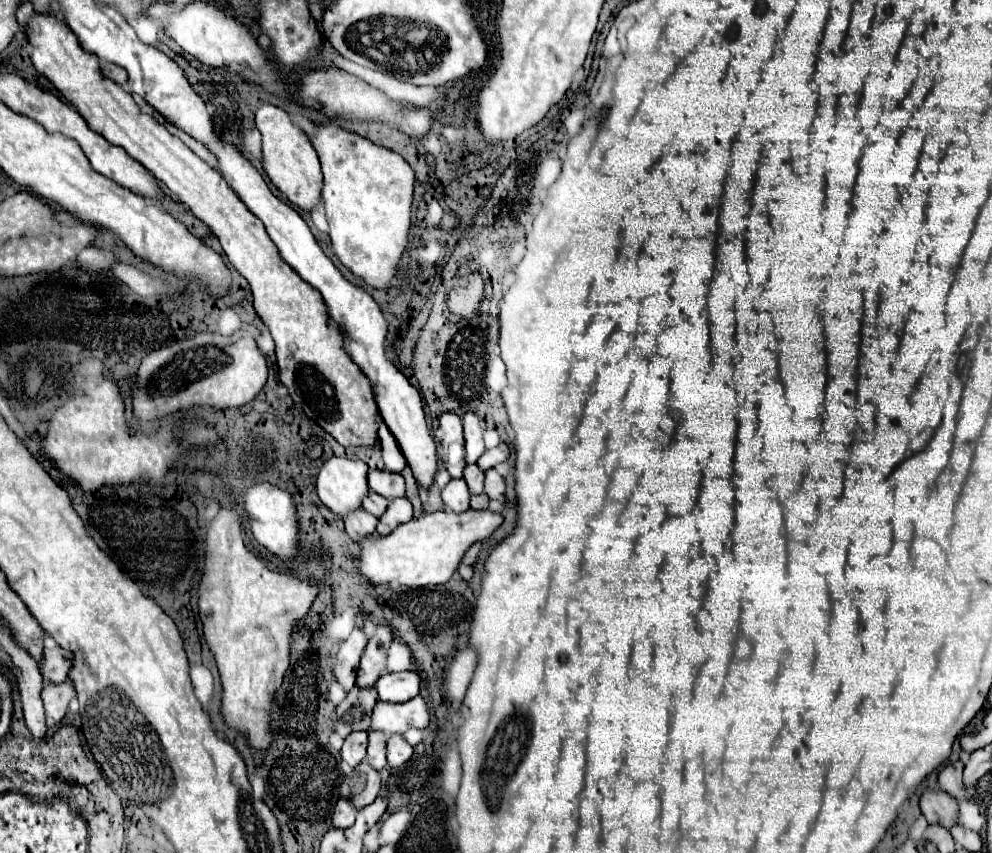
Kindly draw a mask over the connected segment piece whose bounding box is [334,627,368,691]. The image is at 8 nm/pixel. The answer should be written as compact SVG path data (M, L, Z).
M356 627L350 637L342 643L338 655L336 655L336 665L334 665L334 677L350 691L356 683L356 665L360 663L360 657L364 653L364 647L368 643L368 637L360 627Z

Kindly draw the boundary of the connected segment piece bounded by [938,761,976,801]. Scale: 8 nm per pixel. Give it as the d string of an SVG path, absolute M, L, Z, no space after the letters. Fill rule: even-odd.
M948 761L938 773L938 785L946 793L950 793L954 799L970 801L974 797L976 789L974 787L964 789L964 785L962 785L962 769L964 769L962 761Z

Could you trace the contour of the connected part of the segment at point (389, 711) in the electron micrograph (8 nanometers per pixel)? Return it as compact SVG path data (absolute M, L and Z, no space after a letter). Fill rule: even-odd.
M416 695L406 703L378 701L372 713L370 729L382 731L386 735L394 735L394 733L404 733L410 727L426 729L428 725L430 725L428 705L422 695Z

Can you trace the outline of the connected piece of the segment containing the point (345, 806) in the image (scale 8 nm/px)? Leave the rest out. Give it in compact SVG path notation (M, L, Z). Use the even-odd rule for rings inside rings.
M338 799L336 807L334 807L334 815L332 815L332 823L334 827L340 827L340 829L346 829L354 823L356 819L356 807L348 801L348 799Z

